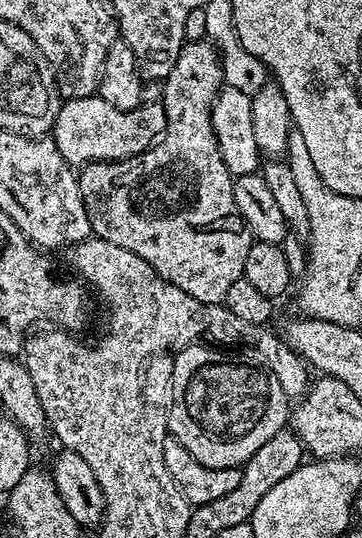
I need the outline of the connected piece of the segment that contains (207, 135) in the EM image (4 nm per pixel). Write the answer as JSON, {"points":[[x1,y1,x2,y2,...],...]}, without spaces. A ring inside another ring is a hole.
{"points":[[187,41,181,52,176,56,176,64,164,75,166,82,162,86,160,101,166,113,166,128,162,132,162,137,154,145,149,146,142,154,137,154,134,158,124,158,120,162,90,162,77,171,76,177,80,196,84,204,84,211,87,212,88,224,90,225,93,237,108,240,108,244,120,244,120,248,128,248,128,252,136,252,140,260,148,260,152,268,164,280,168,280,176,288,188,292,201,302,211,304,225,303,228,296,228,288,231,284,236,284,236,280,242,277,244,272,244,260,248,260,248,248,252,241,250,229,246,226,245,220,240,216,236,208,236,196,234,195,235,175,224,164,224,158,220,156,220,148,216,140,216,132,212,128,212,108,218,98,218,91,222,89,222,62,218,58,218,51,214,49,209,41,202,42]]}

